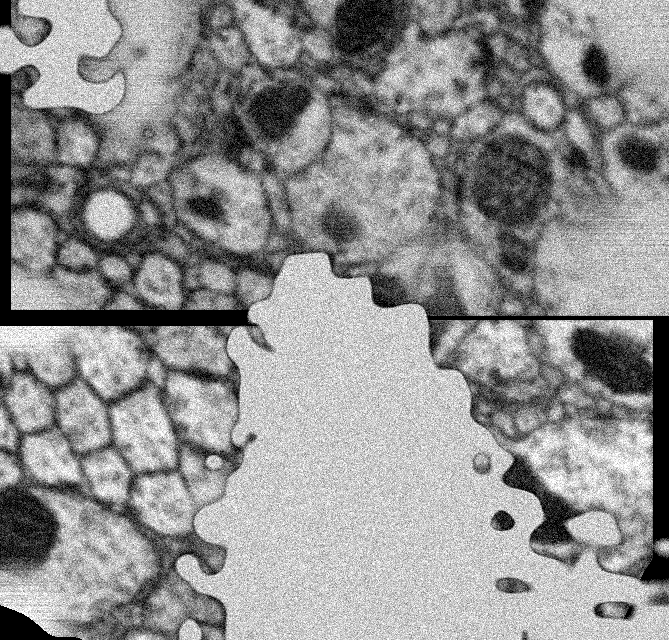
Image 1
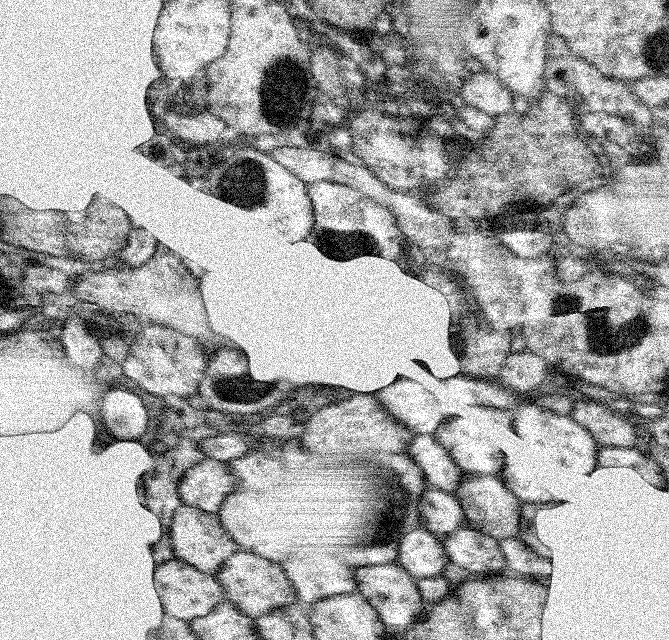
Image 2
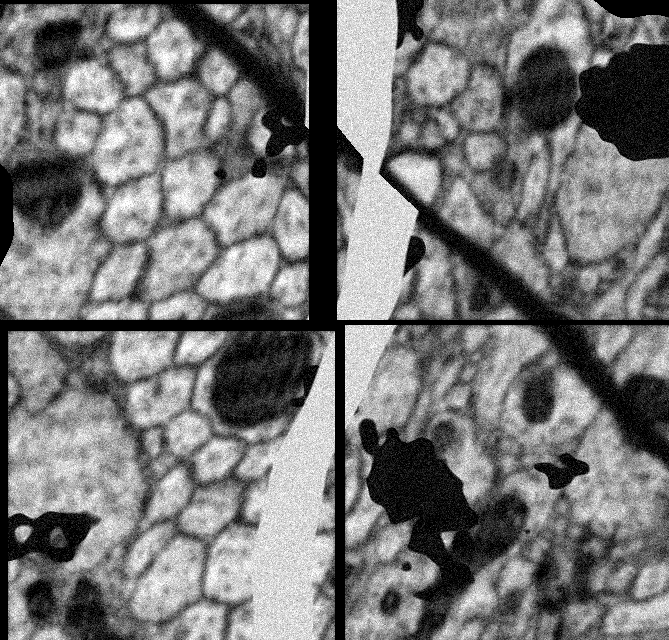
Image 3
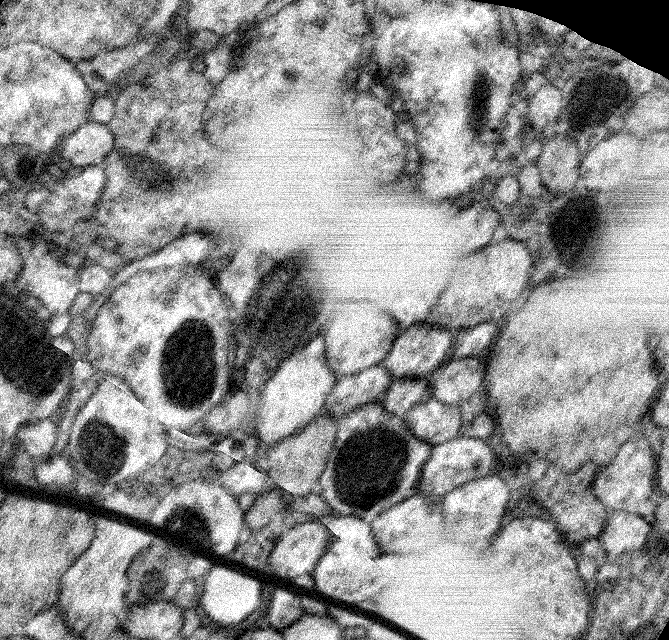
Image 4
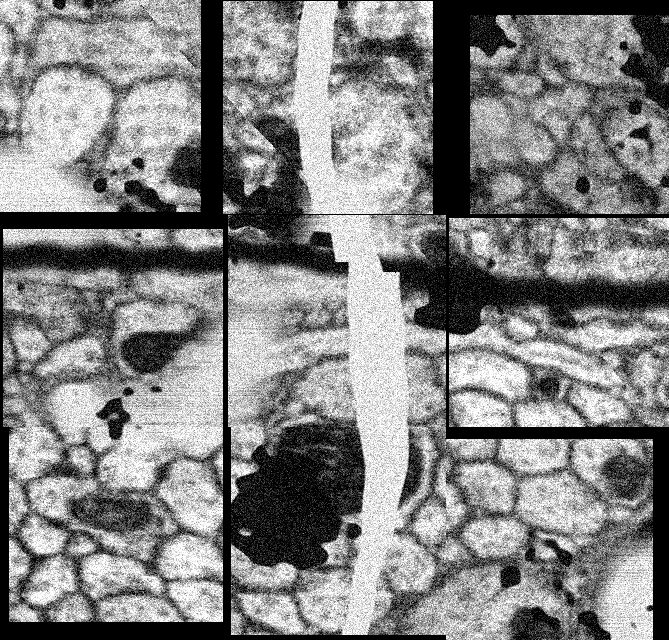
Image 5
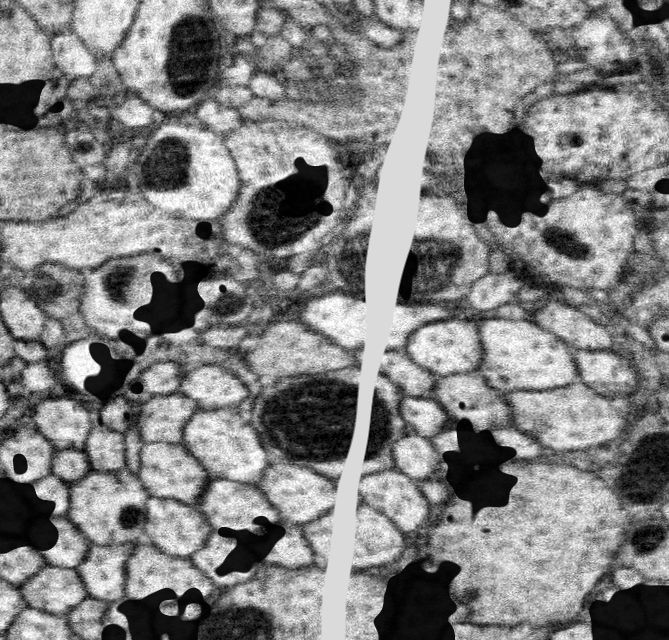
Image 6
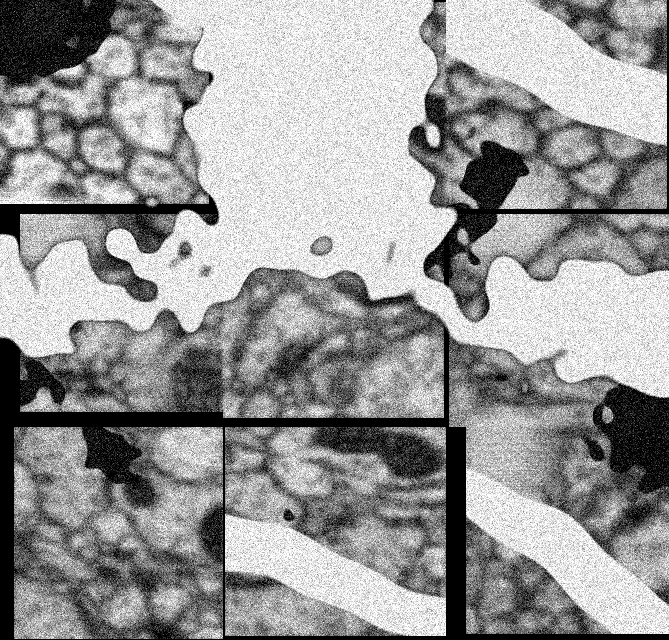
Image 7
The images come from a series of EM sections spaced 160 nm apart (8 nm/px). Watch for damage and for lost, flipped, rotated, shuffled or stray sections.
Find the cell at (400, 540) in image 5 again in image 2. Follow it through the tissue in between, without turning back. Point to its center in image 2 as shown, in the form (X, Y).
(394, 592)

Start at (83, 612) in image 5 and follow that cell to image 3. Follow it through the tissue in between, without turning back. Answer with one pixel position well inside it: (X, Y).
(129, 61)

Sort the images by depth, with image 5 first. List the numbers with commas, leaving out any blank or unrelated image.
5, 3, 2, 6, 4, 1, 7

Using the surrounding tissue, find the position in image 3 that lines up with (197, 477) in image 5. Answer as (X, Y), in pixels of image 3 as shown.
(260, 234)

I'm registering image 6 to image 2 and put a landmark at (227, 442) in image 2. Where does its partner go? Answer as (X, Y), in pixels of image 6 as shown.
(198, 359)

